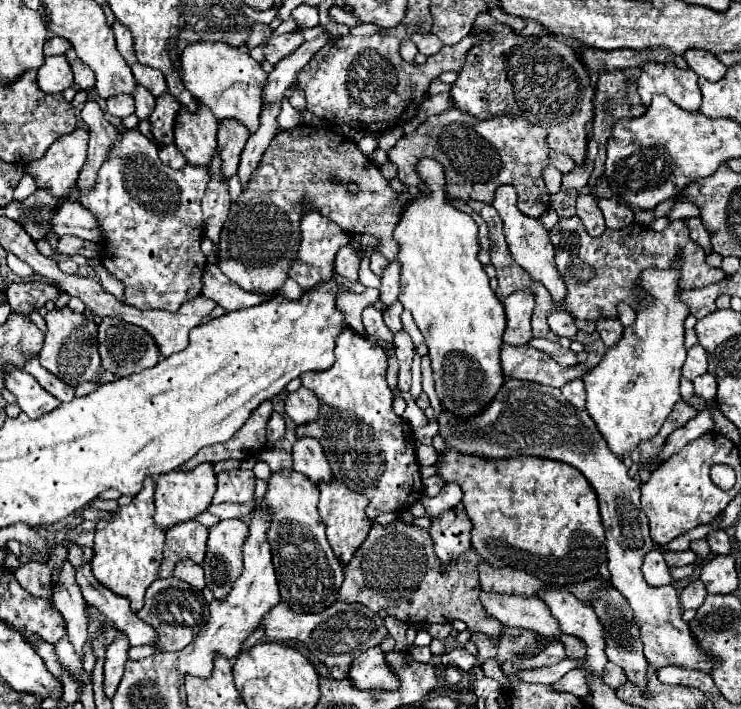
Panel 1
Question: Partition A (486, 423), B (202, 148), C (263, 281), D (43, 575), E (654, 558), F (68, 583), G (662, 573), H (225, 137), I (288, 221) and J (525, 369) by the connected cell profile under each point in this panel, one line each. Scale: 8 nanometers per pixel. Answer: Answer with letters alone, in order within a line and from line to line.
A
B
C I
D
E G
F
H
J

